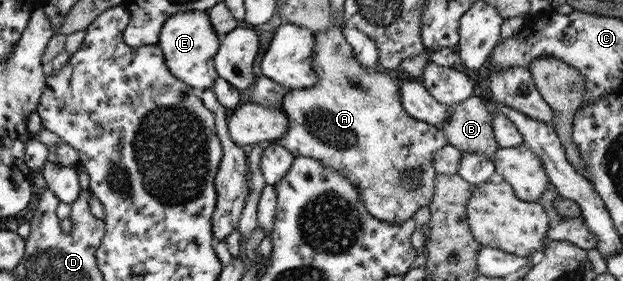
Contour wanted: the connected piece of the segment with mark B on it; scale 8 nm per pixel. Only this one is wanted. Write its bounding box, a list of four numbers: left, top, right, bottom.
[441,96,500,160]

